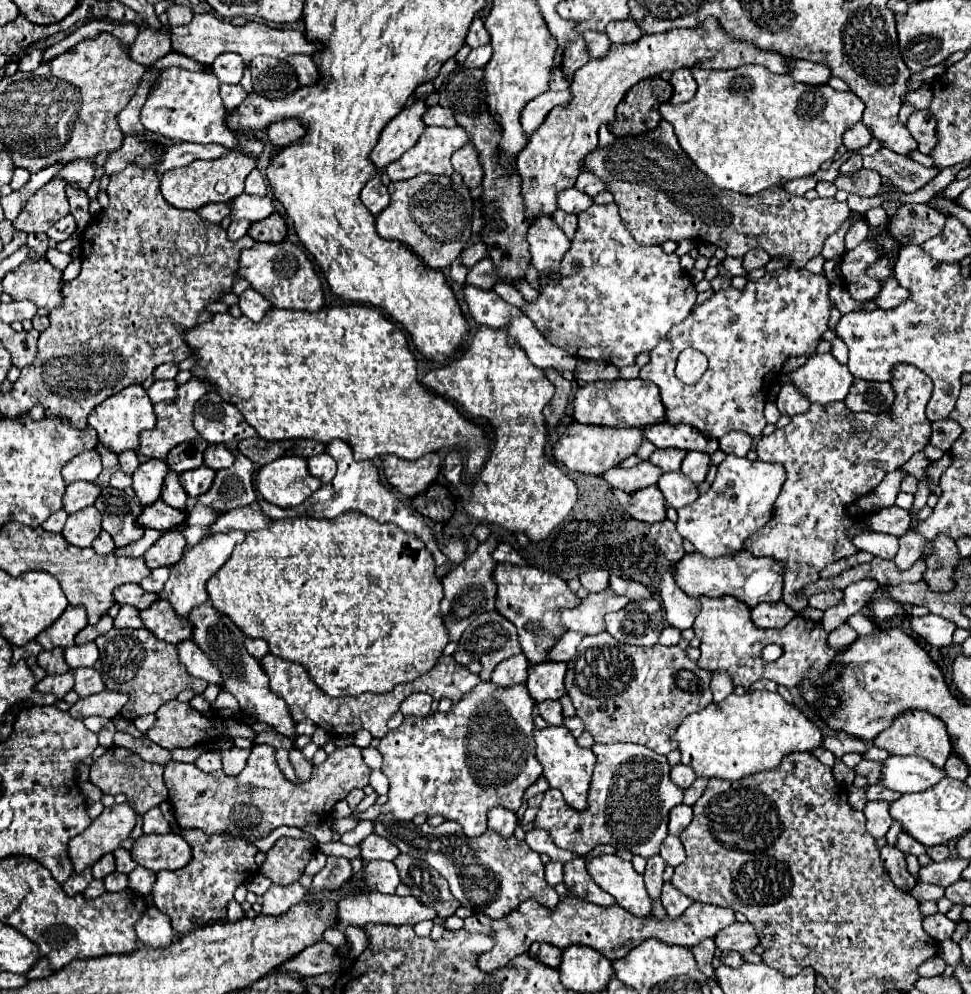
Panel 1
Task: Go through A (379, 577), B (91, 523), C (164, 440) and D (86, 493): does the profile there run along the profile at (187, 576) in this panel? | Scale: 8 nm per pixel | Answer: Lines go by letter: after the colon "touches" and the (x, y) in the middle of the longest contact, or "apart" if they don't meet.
A: touches (221, 566)
B: apart
C: apart
D: apart

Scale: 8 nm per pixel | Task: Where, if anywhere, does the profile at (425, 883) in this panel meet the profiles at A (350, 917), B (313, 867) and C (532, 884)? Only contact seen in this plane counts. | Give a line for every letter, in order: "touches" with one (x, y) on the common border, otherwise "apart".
A: touches (425, 903)
B: apart
C: touches (437, 872)

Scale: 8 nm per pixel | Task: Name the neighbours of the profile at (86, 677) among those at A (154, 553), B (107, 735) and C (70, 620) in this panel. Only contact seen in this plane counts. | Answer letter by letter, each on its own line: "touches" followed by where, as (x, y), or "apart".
A: apart
B: apart
C: apart

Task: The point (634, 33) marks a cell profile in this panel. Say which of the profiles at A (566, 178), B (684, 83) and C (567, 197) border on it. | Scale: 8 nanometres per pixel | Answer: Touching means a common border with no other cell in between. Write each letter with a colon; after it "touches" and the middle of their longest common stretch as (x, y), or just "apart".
A: touches (628, 43)
B: apart
C: apart

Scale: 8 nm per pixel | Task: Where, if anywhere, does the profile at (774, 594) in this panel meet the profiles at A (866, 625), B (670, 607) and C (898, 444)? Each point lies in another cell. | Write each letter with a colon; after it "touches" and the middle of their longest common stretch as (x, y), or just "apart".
A: apart
B: touches (679, 585)
C: touches (775, 560)

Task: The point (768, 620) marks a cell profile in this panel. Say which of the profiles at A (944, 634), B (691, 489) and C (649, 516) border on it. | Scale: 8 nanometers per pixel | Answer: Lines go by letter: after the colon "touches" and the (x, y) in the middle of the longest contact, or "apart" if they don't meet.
A: apart
B: apart
C: apart

